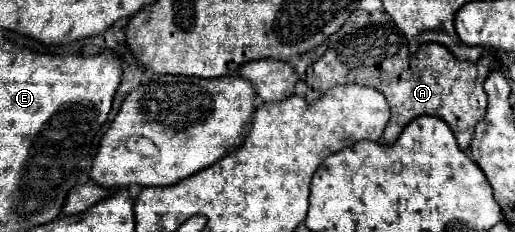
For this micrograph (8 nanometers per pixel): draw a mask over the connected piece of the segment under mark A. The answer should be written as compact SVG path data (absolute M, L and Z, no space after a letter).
M394 22L368 24L352 34L346 34L332 44L326 54L306 70L306 100L312 104L334 84L364 84L380 90L392 110L392 118L384 132L384 142L394 144L402 130L418 116L432 114L442 118L454 132L458 146L466 150L474 136L474 126L484 118L486 92L484 80L490 76L498 60L496 52L486 52L476 62L458 60L442 44L422 44L416 54L410 54L404 34Z

